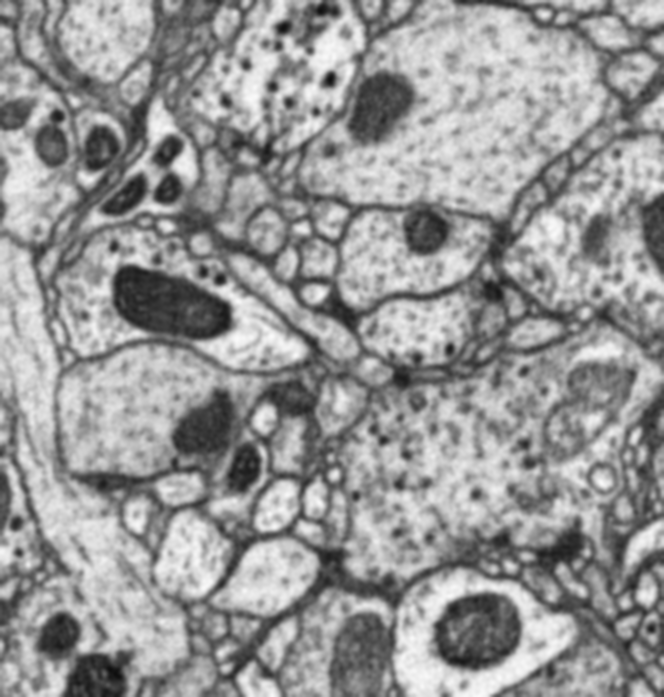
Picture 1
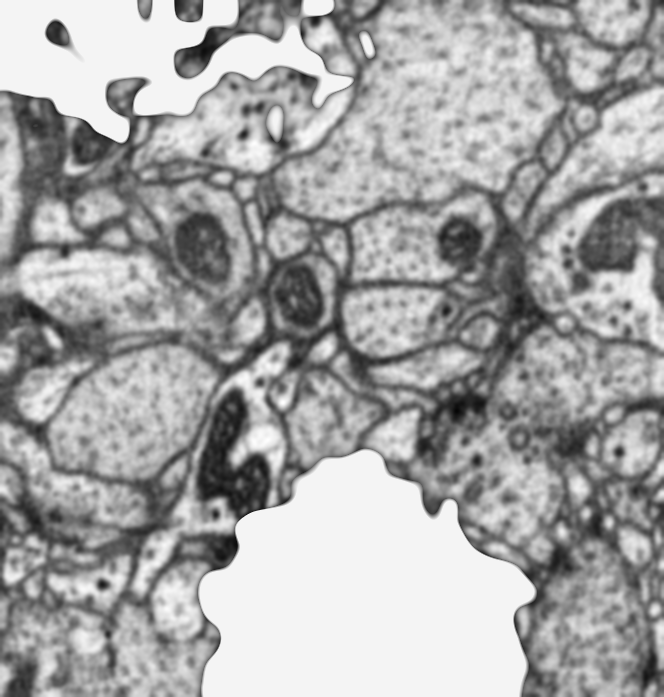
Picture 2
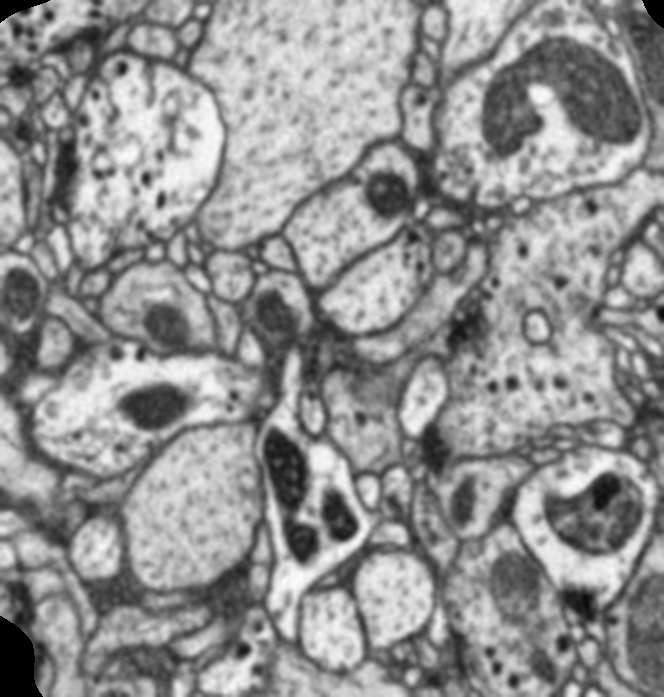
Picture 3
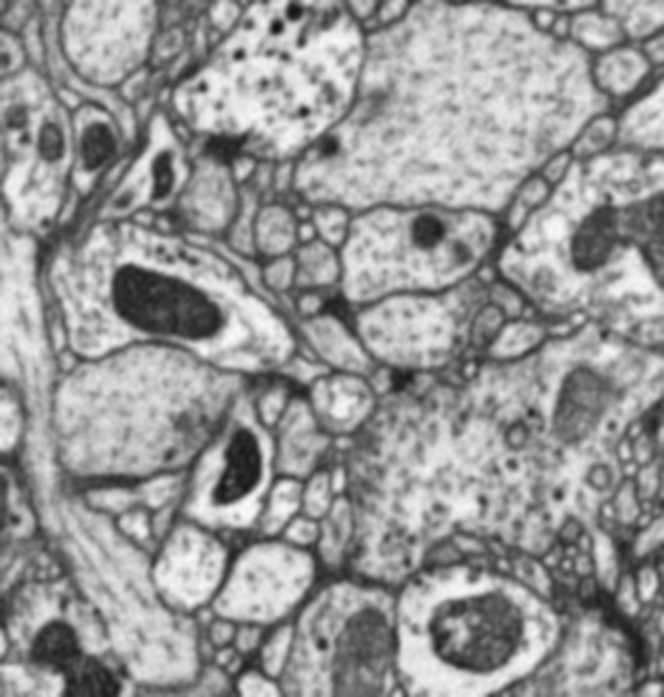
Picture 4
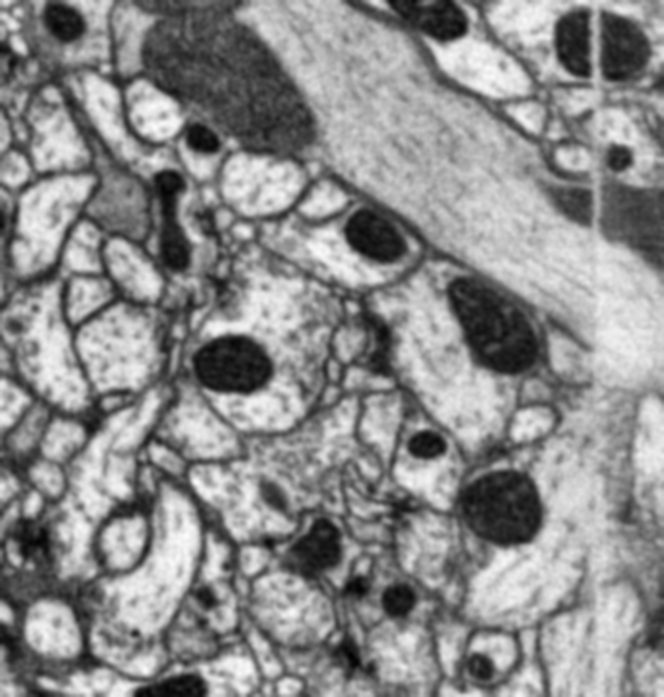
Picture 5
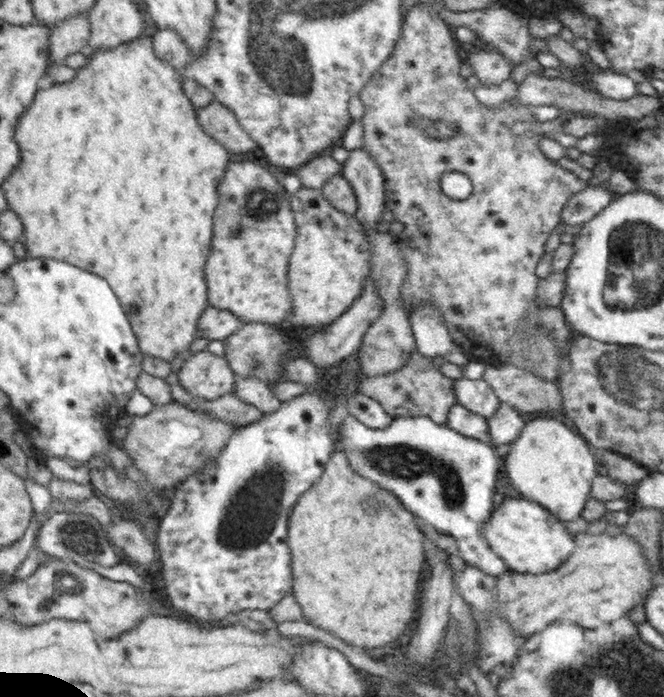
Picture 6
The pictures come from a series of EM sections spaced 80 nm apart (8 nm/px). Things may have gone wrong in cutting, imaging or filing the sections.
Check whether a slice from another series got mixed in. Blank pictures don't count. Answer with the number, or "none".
5

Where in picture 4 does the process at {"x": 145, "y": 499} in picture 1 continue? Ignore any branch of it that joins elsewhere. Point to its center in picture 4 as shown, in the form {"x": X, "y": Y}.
{"x": 136, "y": 524}

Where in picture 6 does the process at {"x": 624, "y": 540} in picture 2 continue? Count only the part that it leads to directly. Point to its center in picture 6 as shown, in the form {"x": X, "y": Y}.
{"x": 608, "y": 85}

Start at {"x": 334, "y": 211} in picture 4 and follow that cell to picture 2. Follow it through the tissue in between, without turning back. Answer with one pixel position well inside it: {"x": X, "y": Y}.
{"x": 337, "y": 243}

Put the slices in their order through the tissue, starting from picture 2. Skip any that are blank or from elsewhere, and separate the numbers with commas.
2, 3, 6, 4, 1

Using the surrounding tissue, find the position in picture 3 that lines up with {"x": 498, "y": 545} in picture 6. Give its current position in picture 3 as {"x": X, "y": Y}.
{"x": 303, "y": 604}

